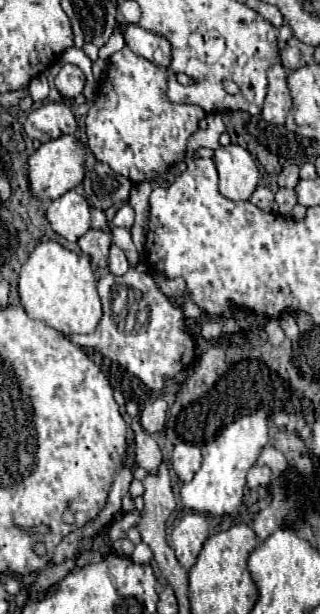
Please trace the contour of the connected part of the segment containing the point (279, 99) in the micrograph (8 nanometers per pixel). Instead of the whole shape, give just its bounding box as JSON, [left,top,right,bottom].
[261,63,291,125]

